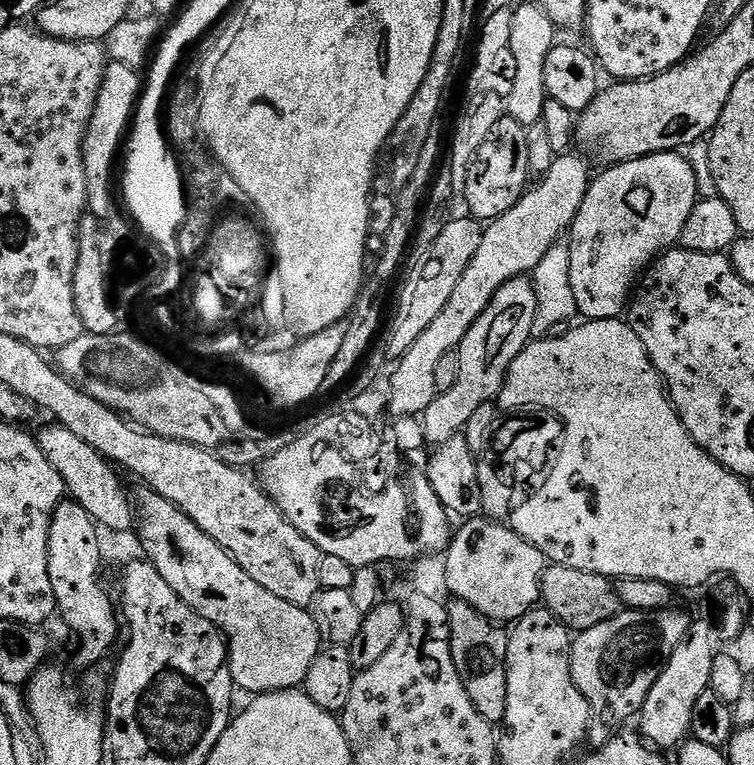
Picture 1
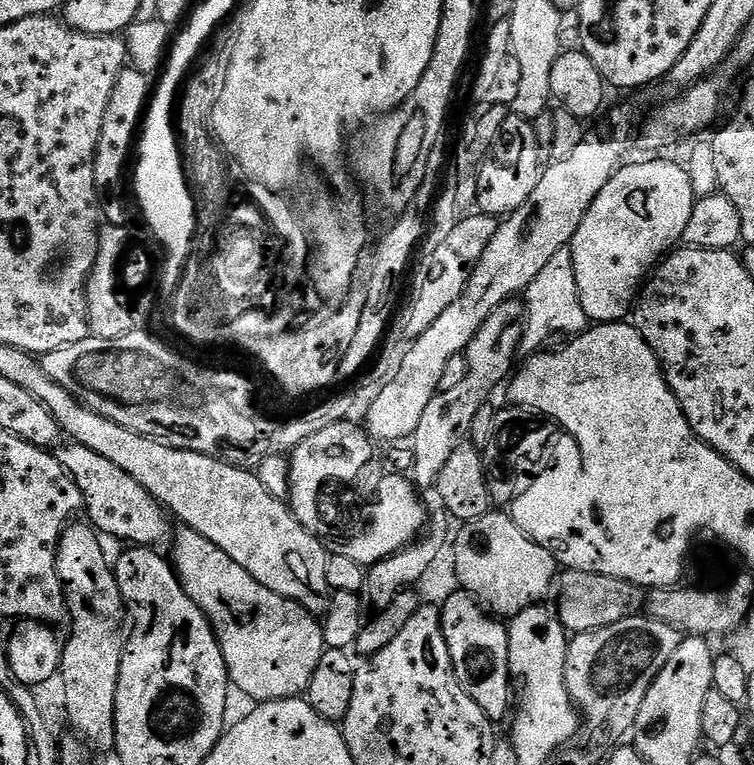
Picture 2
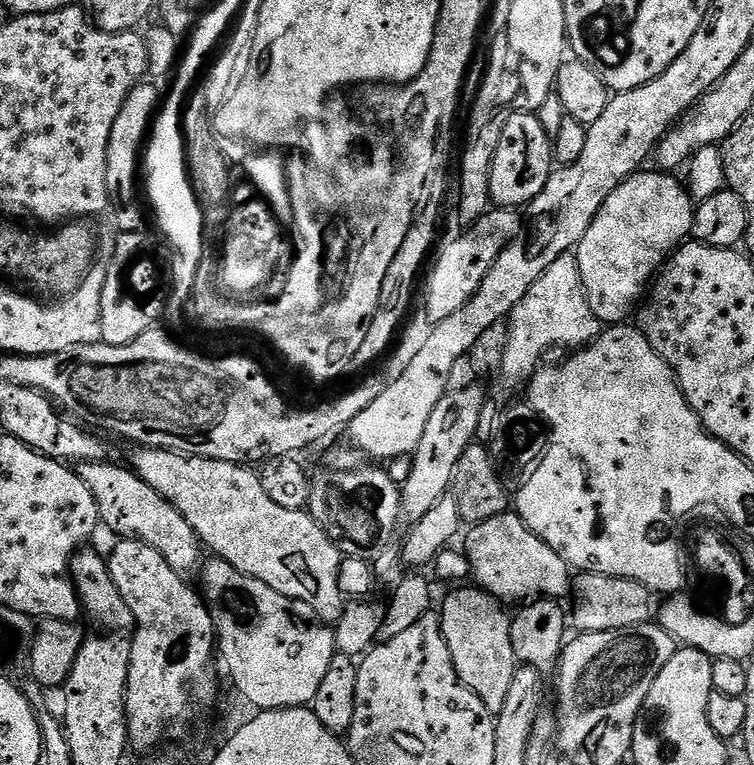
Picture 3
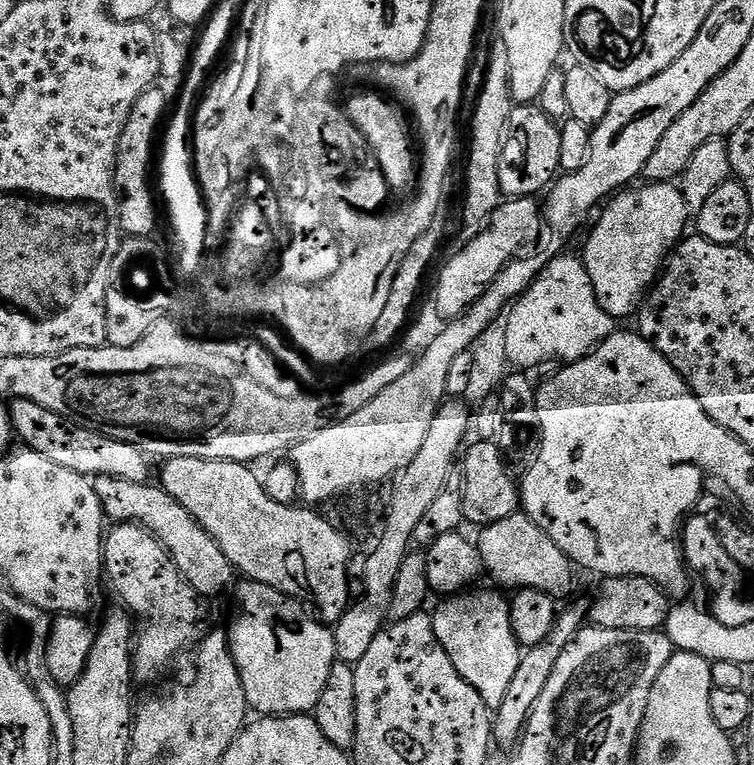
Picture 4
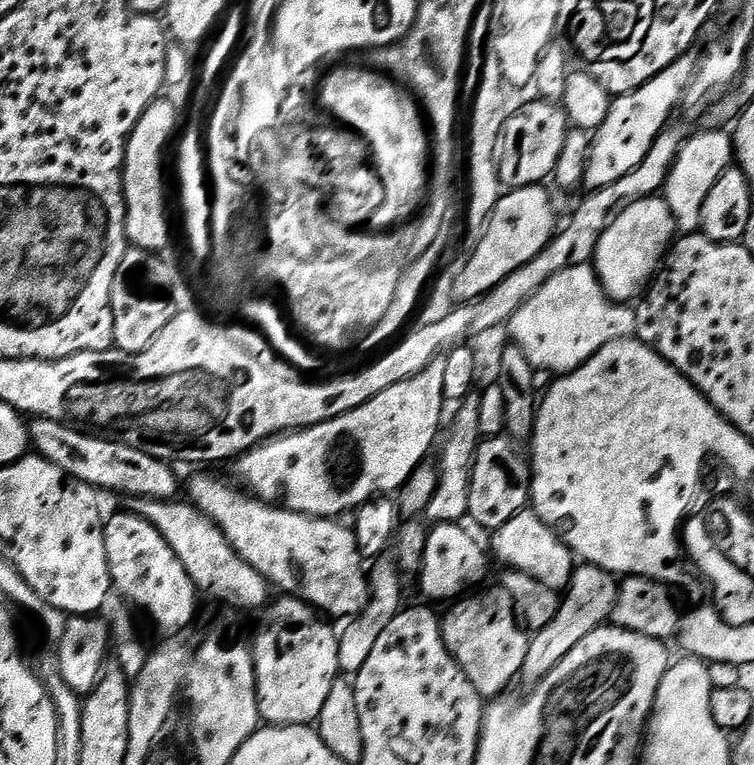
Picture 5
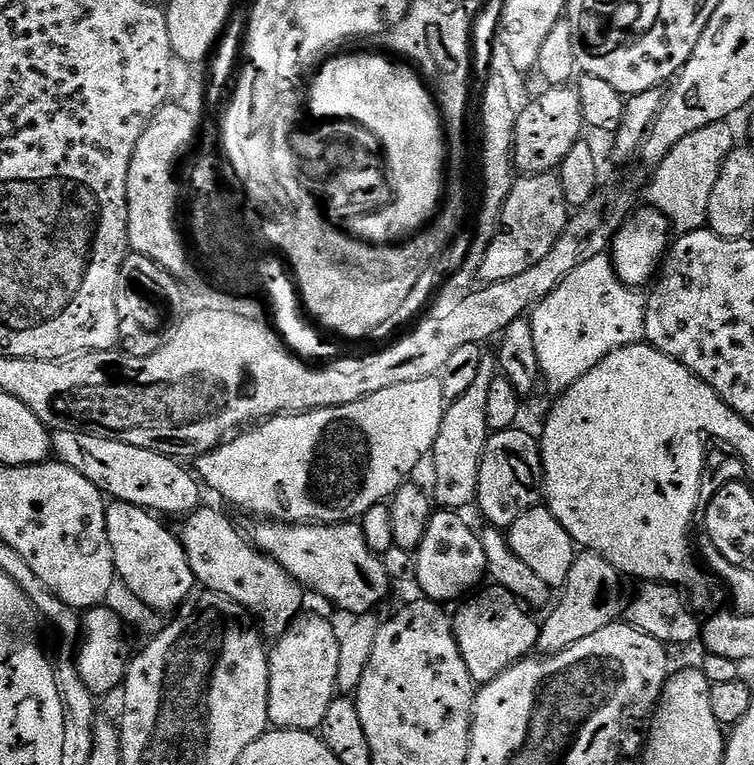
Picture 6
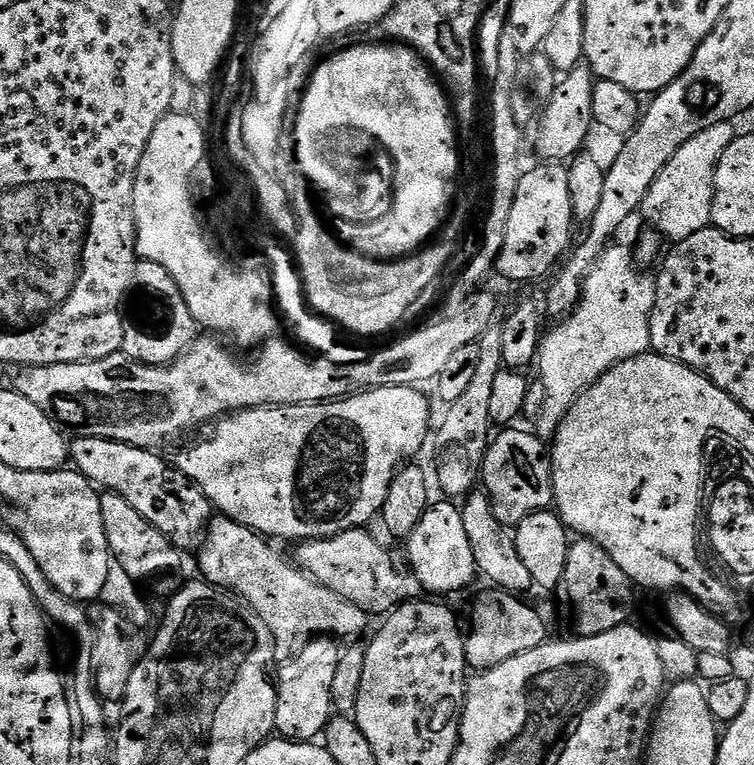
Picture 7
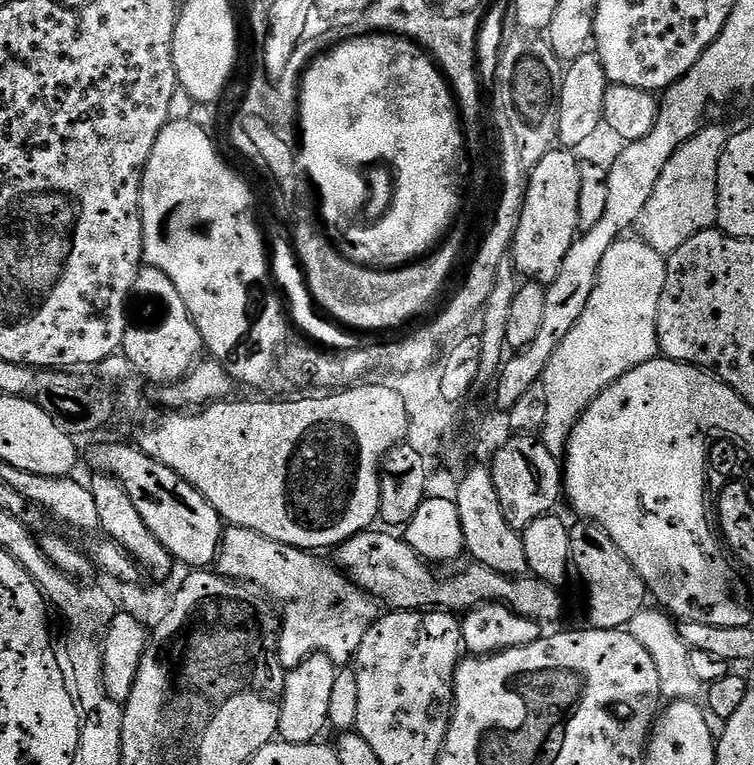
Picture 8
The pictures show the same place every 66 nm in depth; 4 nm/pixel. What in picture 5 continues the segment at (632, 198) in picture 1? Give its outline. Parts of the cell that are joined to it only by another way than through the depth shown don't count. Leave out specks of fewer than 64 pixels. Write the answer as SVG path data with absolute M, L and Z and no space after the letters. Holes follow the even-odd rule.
M663 195L642 198L626 206L602 234L594 257L596 276L609 298L617 304L631 305L639 301L655 280L677 236L676 218Z

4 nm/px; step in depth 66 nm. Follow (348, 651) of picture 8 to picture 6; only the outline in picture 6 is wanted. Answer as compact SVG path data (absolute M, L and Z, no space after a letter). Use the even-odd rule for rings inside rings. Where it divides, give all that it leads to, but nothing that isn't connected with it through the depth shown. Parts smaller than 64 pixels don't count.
M201 506L191 513L183 521L184 524L178 528L178 535L182 546L188 555L190 570L194 570L194 578L201 589L217 592L234 602L238 602L247 612L252 613L253 617L264 619L263 627L287 629L301 615L300 607L304 604L305 589L301 588L297 580L286 574L282 566L278 566L270 557L254 547L253 541L247 535L244 536L236 529L236 524L224 512L219 512L216 508Z

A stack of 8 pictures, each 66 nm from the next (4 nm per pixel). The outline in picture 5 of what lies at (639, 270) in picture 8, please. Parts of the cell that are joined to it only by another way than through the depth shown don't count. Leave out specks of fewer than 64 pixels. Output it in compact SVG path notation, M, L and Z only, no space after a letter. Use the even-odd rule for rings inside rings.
M591 263L579 264L573 268L567 268L562 270L558 274L554 274L554 278L550 278L536 291L535 295L530 297L515 314L512 315L511 320L506 325L507 331L512 331L511 339L523 352L526 354L526 358L531 362L533 368L537 370L543 370L545 368L548 372L556 372L552 374L563 374L565 372L572 372L575 368L582 366L587 360L598 354L600 350L607 344L614 342L615 340L627 340L636 336L636 308L627 304L617 304L616 301L609 298L603 285L600 284L599 277L596 276L596 269Z

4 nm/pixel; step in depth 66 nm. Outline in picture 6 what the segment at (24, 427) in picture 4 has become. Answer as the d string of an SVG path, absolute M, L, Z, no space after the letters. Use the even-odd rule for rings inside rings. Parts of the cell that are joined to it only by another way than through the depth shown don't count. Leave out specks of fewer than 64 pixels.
M55 430L51 433L51 438L55 459L61 464L70 466L70 470L78 470L82 478L90 478L90 482L94 482L94 486L98 486L98 490L113 501L121 500L164 518L169 518L168 516L184 518L201 507L201 481L191 471L188 473L180 465L183 463L179 459L163 456L154 450L142 450L142 446L130 446L126 442L118 442L94 434L82 434L78 430Z

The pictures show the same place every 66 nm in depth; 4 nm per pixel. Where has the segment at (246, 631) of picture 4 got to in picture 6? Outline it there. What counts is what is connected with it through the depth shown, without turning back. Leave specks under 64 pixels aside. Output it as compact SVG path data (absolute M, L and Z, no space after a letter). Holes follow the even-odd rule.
M304 614L289 624L281 636L284 637L276 645L271 645L268 654L268 669L270 670L269 725L276 730L315 733L322 726L322 722L326 718L326 710L330 710L330 702L338 692L336 687L340 652L338 628L336 632L335 626L330 621L323 620L320 616Z

